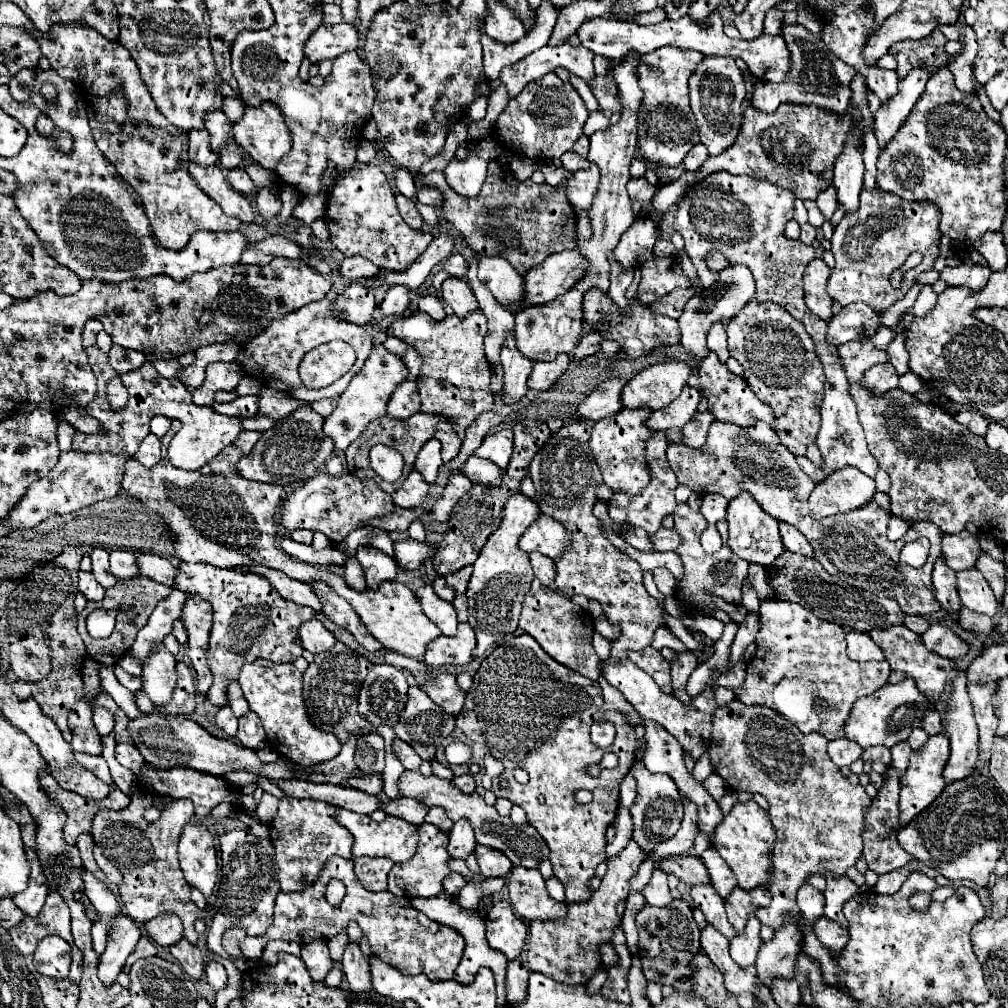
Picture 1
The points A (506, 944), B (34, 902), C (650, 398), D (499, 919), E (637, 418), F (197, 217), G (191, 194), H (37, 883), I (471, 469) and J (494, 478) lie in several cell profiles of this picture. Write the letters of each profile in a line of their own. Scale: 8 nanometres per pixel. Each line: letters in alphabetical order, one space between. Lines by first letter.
A D
B H
C
E
F G
I J

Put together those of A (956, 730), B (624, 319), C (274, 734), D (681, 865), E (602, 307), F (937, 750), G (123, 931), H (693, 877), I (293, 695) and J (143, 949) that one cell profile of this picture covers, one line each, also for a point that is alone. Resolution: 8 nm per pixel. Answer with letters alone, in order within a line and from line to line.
A
B E
C I
D H
F
G
J

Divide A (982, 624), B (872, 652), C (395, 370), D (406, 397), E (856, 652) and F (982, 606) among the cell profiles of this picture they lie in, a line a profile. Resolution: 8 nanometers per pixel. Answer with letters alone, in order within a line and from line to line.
A
B E
C
D
F

